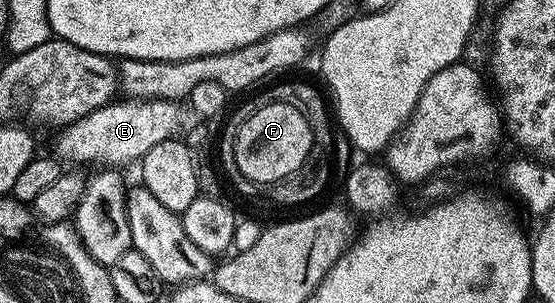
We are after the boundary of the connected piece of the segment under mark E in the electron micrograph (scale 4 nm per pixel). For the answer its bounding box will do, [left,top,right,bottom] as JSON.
[56,96,182,168]

